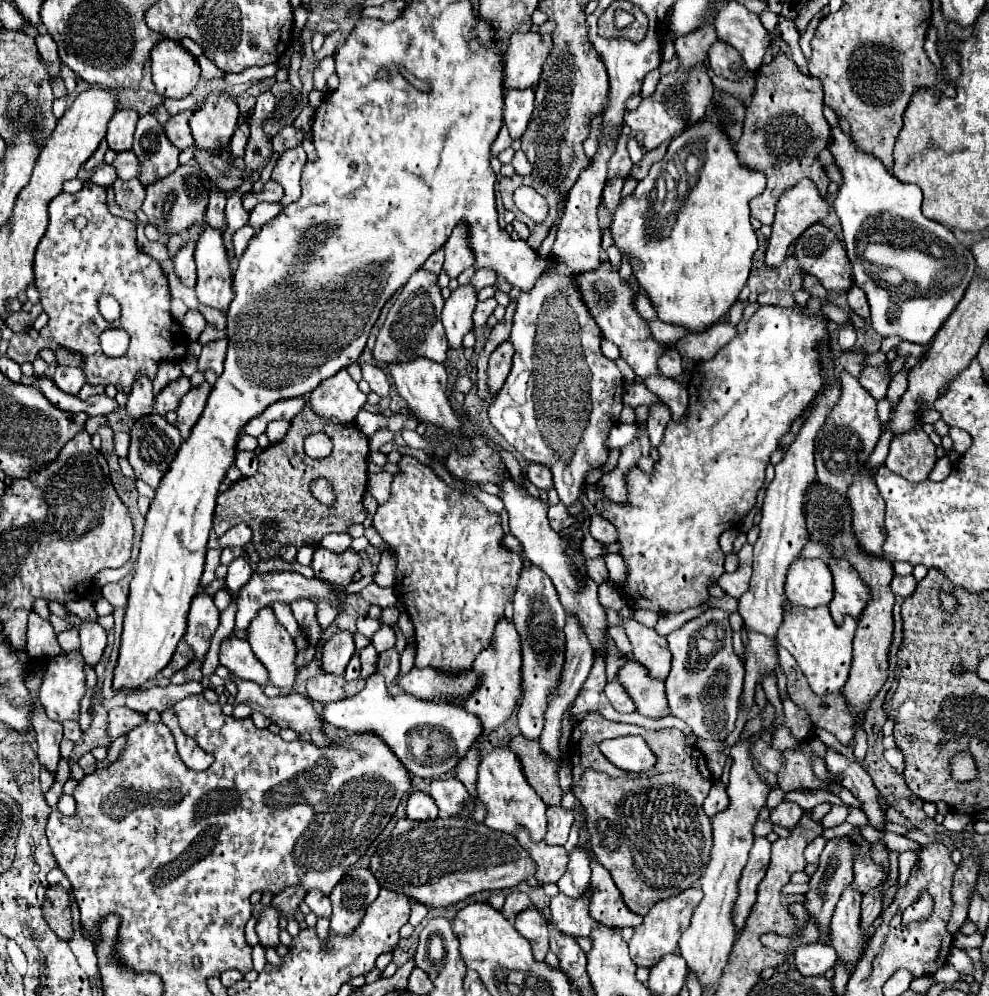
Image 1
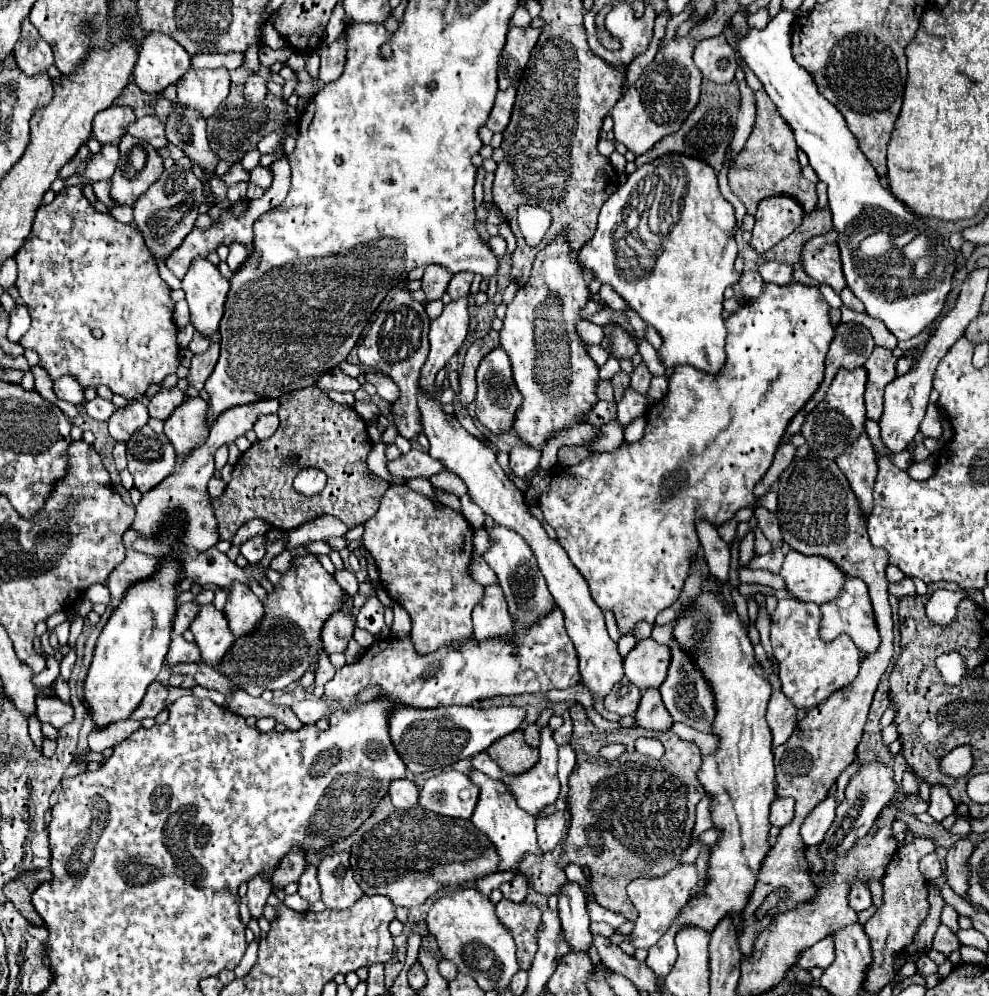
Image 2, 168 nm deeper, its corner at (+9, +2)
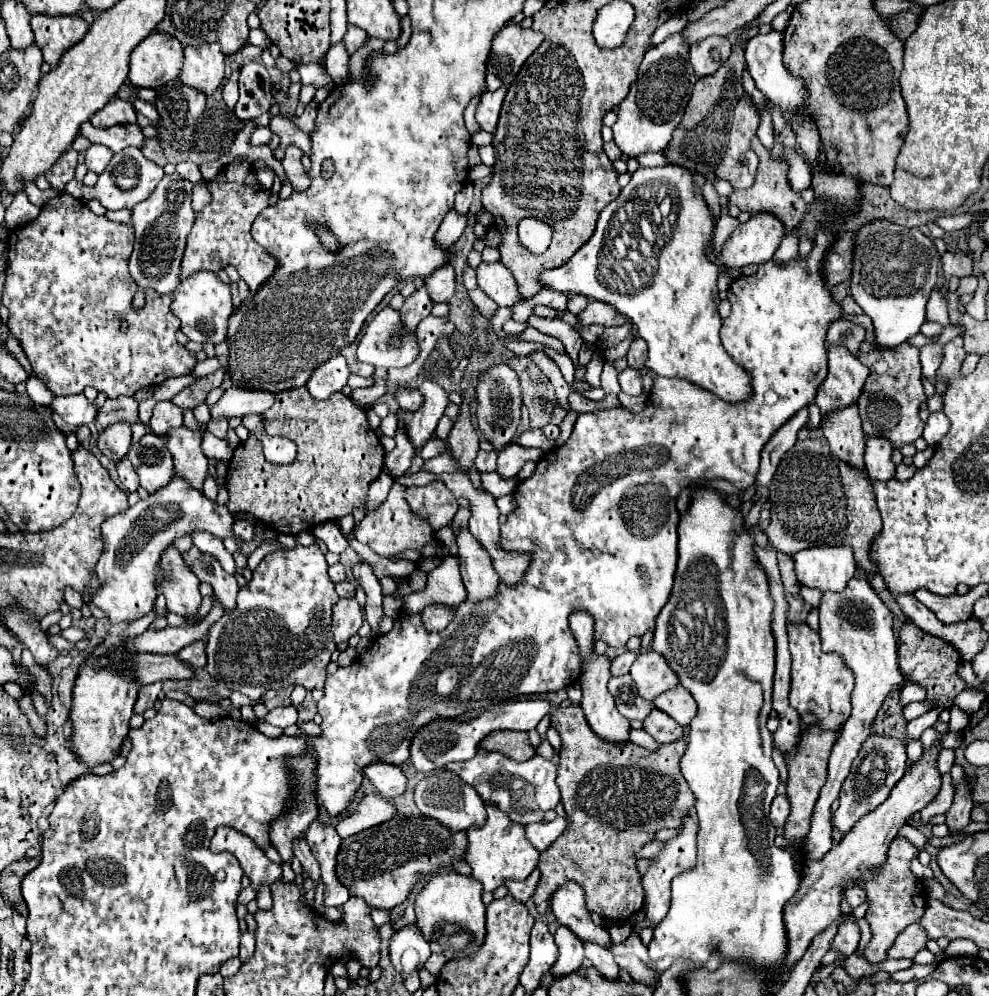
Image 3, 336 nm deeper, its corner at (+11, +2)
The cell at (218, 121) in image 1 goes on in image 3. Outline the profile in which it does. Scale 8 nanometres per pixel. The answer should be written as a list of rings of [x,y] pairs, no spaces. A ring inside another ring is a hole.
[[[217,44],[185,48],[185,62],[179,74],[181,84],[213,96],[225,80],[225,54]]]

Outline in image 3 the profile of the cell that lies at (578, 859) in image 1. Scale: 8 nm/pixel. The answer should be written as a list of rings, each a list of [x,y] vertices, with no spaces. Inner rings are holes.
[[[559,926],[555,932],[555,942],[559,946],[557,962],[553,964],[551,974],[553,976],[565,976],[575,972],[585,958],[585,946],[579,936],[573,936],[573,932],[565,926]]]

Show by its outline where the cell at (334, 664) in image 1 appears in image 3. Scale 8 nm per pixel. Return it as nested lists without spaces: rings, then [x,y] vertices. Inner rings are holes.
[[[341,598],[333,606],[333,622],[331,622],[331,634],[335,638],[335,644],[347,642],[363,624],[363,612],[355,598]]]

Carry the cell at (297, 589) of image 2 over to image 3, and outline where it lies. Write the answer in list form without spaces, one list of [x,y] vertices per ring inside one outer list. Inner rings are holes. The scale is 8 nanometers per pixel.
[[[317,544],[297,546],[293,550],[277,550],[267,554],[253,572],[253,580],[247,588],[239,590],[237,608],[225,612],[207,634],[207,666],[205,670],[221,680],[229,690],[241,692],[251,700],[259,700],[267,690],[279,690],[285,686],[301,684],[307,690],[323,688],[325,668],[335,650],[331,636],[331,608],[337,604],[339,594],[335,582],[329,580],[327,562]]]

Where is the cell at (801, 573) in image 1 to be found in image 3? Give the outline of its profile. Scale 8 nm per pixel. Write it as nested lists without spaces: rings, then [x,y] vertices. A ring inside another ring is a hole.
[[[819,546],[793,556],[799,584],[821,592],[841,592],[855,576],[853,550],[849,546]]]

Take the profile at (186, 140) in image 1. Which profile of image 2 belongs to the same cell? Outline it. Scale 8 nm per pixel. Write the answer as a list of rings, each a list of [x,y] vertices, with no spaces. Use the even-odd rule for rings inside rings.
[[[143,116],[135,120],[131,126],[127,126],[127,134],[151,144],[153,148],[163,148],[169,144],[165,138],[165,124],[157,116]]]

